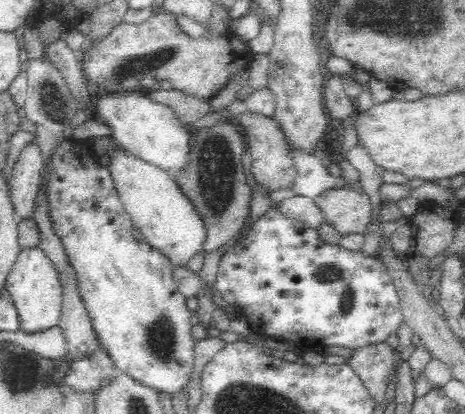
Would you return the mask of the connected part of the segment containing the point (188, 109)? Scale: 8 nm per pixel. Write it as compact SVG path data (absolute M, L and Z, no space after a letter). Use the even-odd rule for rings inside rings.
M152 88L148 90L148 96L153 101L169 106L177 120L188 127L210 112L210 100L198 100L173 88L170 90Z

